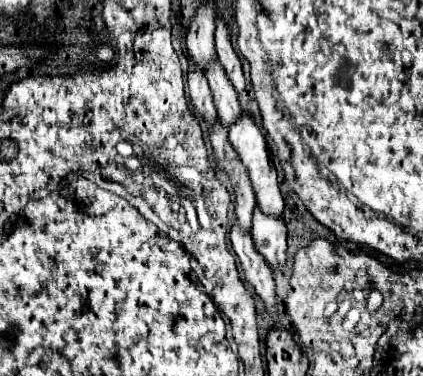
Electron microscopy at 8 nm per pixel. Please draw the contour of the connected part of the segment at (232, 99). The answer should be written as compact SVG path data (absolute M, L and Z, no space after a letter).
M218 59L208 65L206 77L208 77L210 89L212 89L212 95L214 95L214 105L216 105L218 117L226 127L230 127L240 115L238 93L232 87L232 83L228 81L228 77L224 73L224 67L220 65Z

